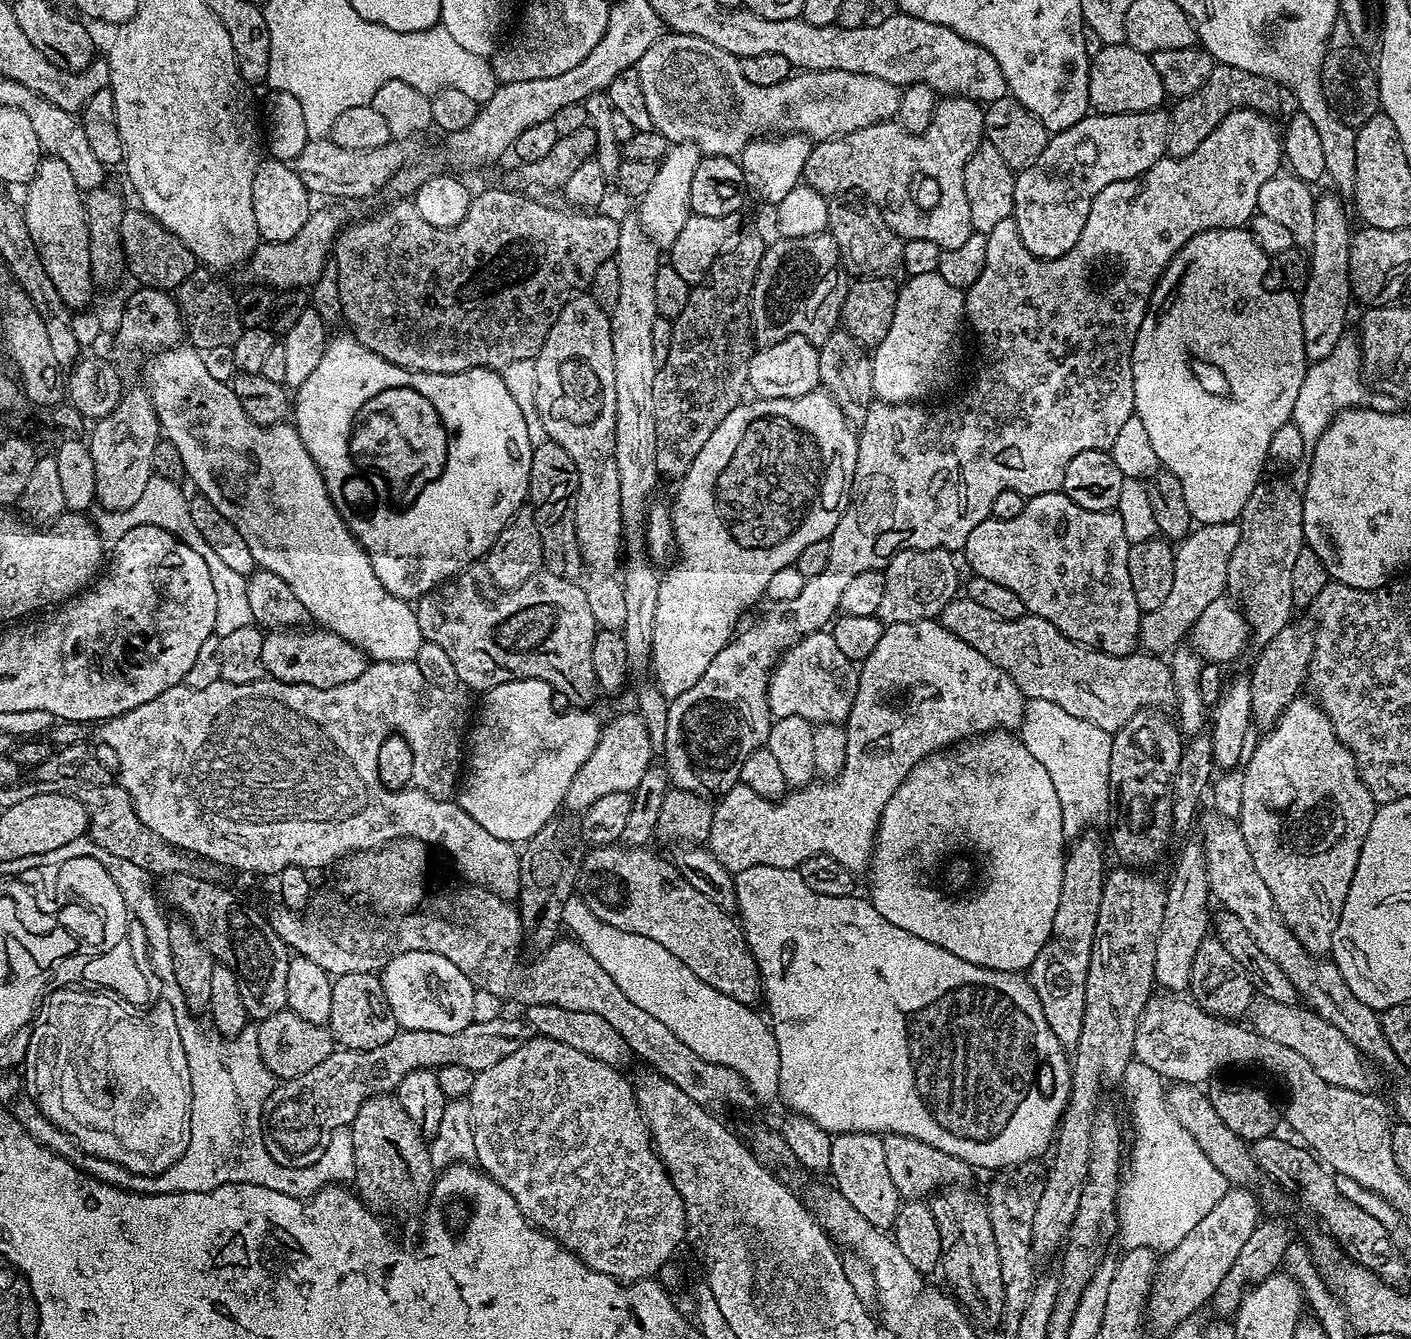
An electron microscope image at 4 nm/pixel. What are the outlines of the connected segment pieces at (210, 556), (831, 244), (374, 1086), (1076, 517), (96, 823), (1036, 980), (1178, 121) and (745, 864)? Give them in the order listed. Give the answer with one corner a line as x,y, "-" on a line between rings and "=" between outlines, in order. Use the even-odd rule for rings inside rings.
154,474
150,478
150,482
146,482
146,490
142,490
142,498
138,498
138,502
134,502
134,506
113,512
108,511
107,508
97,507
94,523
106,546
115,546
122,538
122,534
126,534
134,526
158,526
162,530
173,532
174,535
179,536
182,542
186,542
186,546
190,546
190,550
202,554
202,562
206,562
206,566
210,570
210,582
214,582
214,594
218,598
215,635
222,637
232,633
233,630
242,630
242,626
253,623
250,614
250,601
246,598
248,582
242,574
238,574
238,570
230,570
230,566
226,566
226,562
222,562
221,556
209,546
206,538
202,538
201,532
196,529
194,521
190,518
188,502
189,497
184,496
177,481
=
831,232
806,234
806,238
776,238
764,249
762,262
756,268
752,287
752,335
757,345
773,344
787,336
804,336
807,340
819,342
837,331
842,320
844,299
848,293
850,277
840,263
838,242
=
496,1016
493,1020
477,1019
473,1024
466,1026
462,1030
458,1030
455,1034
434,1034
426,1030
414,1030
413,1032
397,1030
394,1038
390,1038
390,1042
386,1046
378,1046
374,1050
350,1050
349,1048
334,1050
330,1054
330,1058
326,1058
326,1062
321,1062
319,1066
314,1066
314,1070
306,1070
306,1074
302,1074
298,1078
290,1078
289,1080
277,1083
276,1088
270,1094
270,1098
264,1104
264,1141
266,1142
266,1150
270,1150
270,1158
274,1158
274,1162
278,1162
287,1168
310,1166
322,1158
324,1147
330,1142
330,1138
338,1129
348,1128
352,1125
354,1118
358,1114
358,1110
362,1106
362,1102
366,1102
371,1096
383,1096
385,1094
395,1093
396,1087
406,1078
406,1074
410,1074
419,1068
431,1068
435,1070
441,1064
461,1064
475,1073
481,1072
482,1070
490,1070
490,1066
495,1066
497,1062
502,1062
502,1058
510,1058
510,1054
514,1054
514,1050
522,1050
522,1046
528,1040
533,1039
533,1036
532,1029
528,1027
523,1019
515,1020
512,1016
=
1063,491
1051,492
1050,494
1038,494
1025,499
1022,514
1018,518
1009,520
987,519
978,522
974,530
970,530
970,538
966,538
962,549
962,556
968,559
971,571
982,578
990,578
999,582
1002,586
1010,586
1018,598
1022,598
1025,609
1033,616
1046,618
1062,635
1070,638
1075,644
1083,644
1086,648
1096,648
1111,656
1131,656
1137,651
1140,644
1140,618
1141,611
1138,606
1138,598
1134,594
1134,582
1130,582
1130,566
1128,565
1128,546
1126,530
1122,530
1122,518
1114,510
1111,512
1095,512
1094,510
1082,510
1070,497
1064,495
=
119,783
80,786
75,789
74,795
88,808
87,835
95,844
102,846
102,850
110,850
110,854
126,858
126,862
134,862
134,866
142,866
142,870
156,878
190,874
199,880
217,879
218,868
211,860
194,856
185,848
166,842
166,838
158,838
158,834
154,834
154,830
150,830
150,826
146,826
146,822
138,818
130,794
126,794
=
1088,830
1077,836
1071,847
1067,849
1062,870
1062,898
1058,898
1058,914
1054,914
1052,939
1038,950
1038,958
1034,958
1032,967
1027,969
1026,979
1032,985
1034,994
1038,994
1038,1002
1042,1002
1042,1014
1046,1022
1050,1022
1050,1030
1060,1039
1065,1049
1075,1049
1078,1038
1082,1034
1082,1018
1086,1010
1086,974
1090,970
1090,954
1098,922
1098,906
1102,906
1102,890
1104,889
1104,848
1100,840
=
1216,64
1210,78
1193,96
1181,96
1170,108
1170,131
1168,133
1167,155
1179,158
1186,154
1194,154
1202,142
1226,118
1228,112
1236,112
1240,108
1252,108
1255,112
1276,114
1280,108
1282,89
1270,78
1262,74
1250,74
1250,70
1238,70
1238,66
=
939,619
889,624
885,627
882,638
878,638
878,644
874,646
874,650
870,650
870,654
858,668
858,690
852,703
852,712
848,715
846,721
848,734
846,762
842,766
840,775
820,782
824,784
813,782
804,785
802,788
789,791
781,796
778,802
767,800
762,794
756,794
754,790
750,790
750,786
742,783
736,784
729,792
723,793
715,801
706,847
714,854
714,858
718,858
718,862
722,862
722,866
733,874
742,870
750,870
750,866
762,866
763,864
766,866
778,866
779,868
799,869
802,861
806,858
814,858
818,854
826,854
827,856
838,858
838,862
842,862
842,866
846,866
849,872
859,874
863,868
865,871
871,865
872,849
876,846
876,831
880,825
882,810
886,810
886,802
890,802
894,790
898,790
898,786
902,786
902,782
910,774
910,770
914,770
914,766
924,759
925,756
934,756
937,752
945,751
953,747
957,742
969,739
981,732
1019,729
1020,724
1023,722
1025,701
1024,693
1009,678
1007,672
1003,672
998,666
994,666
994,662
990,662
990,658
978,654
978,650
974,650
974,646
970,646
966,642
962,642
962,638
950,634
950,630
946,630

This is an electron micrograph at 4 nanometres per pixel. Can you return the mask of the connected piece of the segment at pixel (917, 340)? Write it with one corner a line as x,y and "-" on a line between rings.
939,272
908,276
896,294
894,318
886,338
875,345
872,357
873,397
882,404
910,404
919,401
952,364
952,351
966,324
965,293
950,286

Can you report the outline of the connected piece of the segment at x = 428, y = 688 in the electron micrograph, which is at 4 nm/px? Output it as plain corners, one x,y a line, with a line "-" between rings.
419,668
416,676
420,676
420,684
416,684
416,688
408,688
408,696
404,696
404,704
400,704
404,712
400,712
400,720
392,720
392,728
388,731
410,742
414,757
413,785
431,797
448,800
459,787
464,767
468,721
463,691
454,686
429,682

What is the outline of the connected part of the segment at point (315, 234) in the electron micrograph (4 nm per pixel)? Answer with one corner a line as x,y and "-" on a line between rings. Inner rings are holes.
320,208
311,213
306,222
306,226
302,226
302,230
298,230
298,234
294,234
294,238
290,238
286,242
274,242
273,244
261,242
251,254
250,265
252,264
253,281
266,284
273,290
304,290
307,284
312,284
324,272
324,255
329,255
330,249
333,247
334,241
342,227
340,221
340,212
336,208

